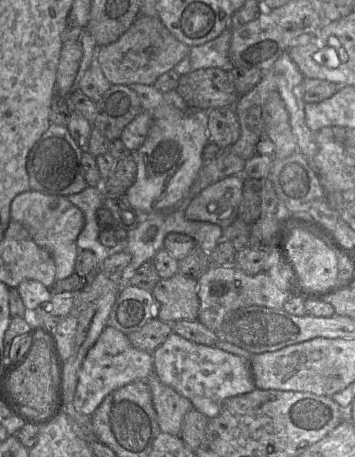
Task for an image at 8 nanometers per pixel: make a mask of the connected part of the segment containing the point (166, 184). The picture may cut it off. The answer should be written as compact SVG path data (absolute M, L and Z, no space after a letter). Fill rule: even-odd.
M132 84L129 87L136 92L143 111L150 113L153 121L145 141L133 152L136 180L123 196L133 208L143 213L168 210L187 194L204 165L202 152L209 143L207 111L191 113L176 93L165 95L153 85Z

